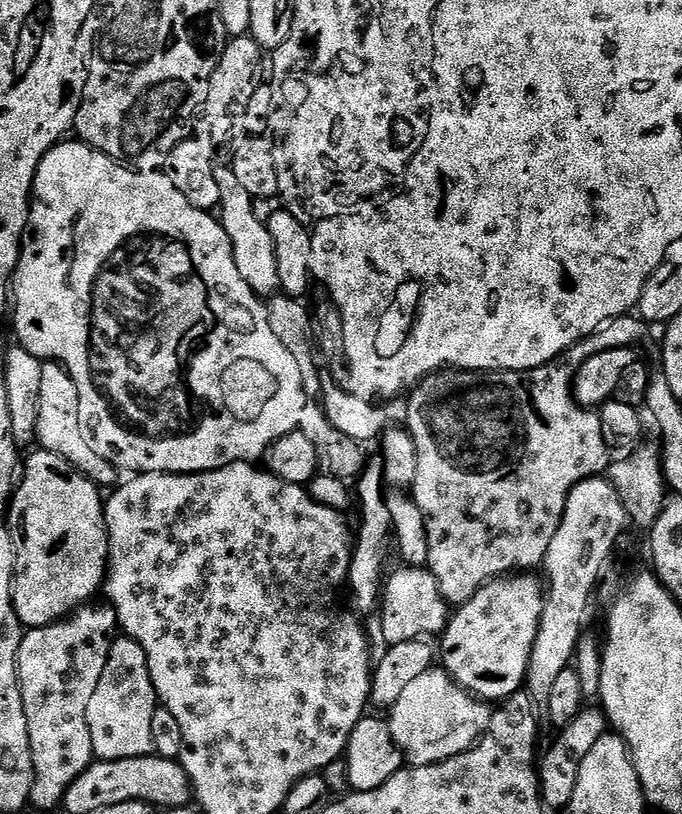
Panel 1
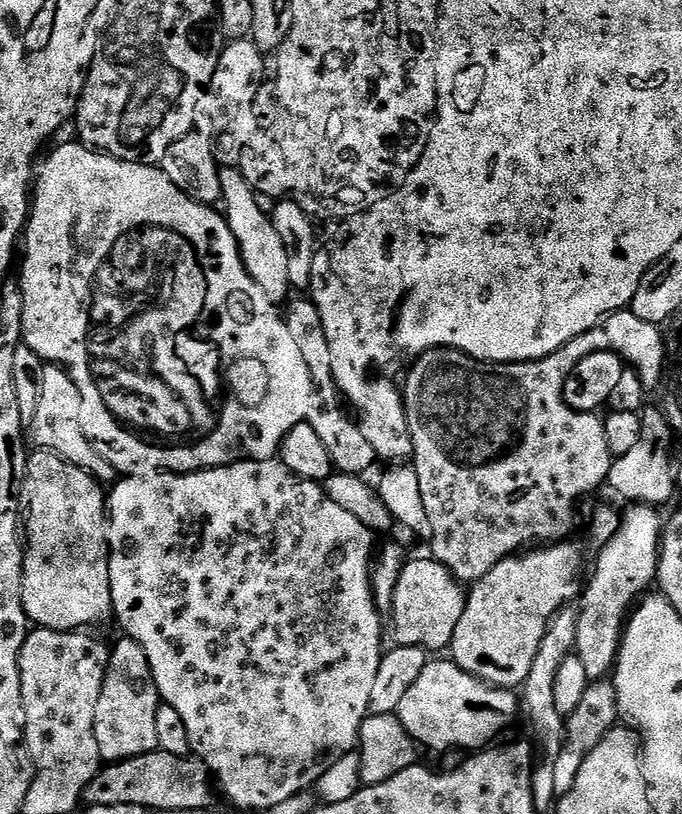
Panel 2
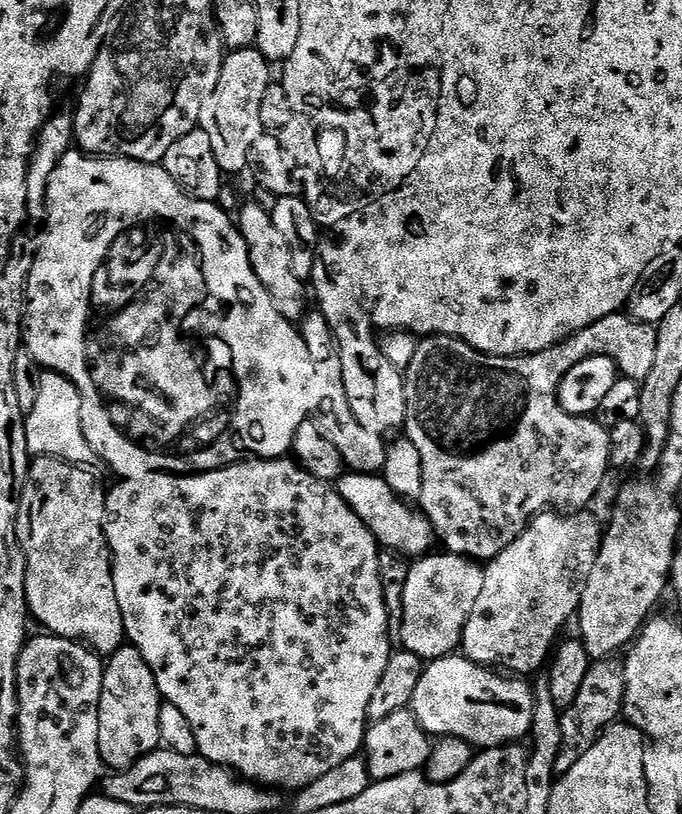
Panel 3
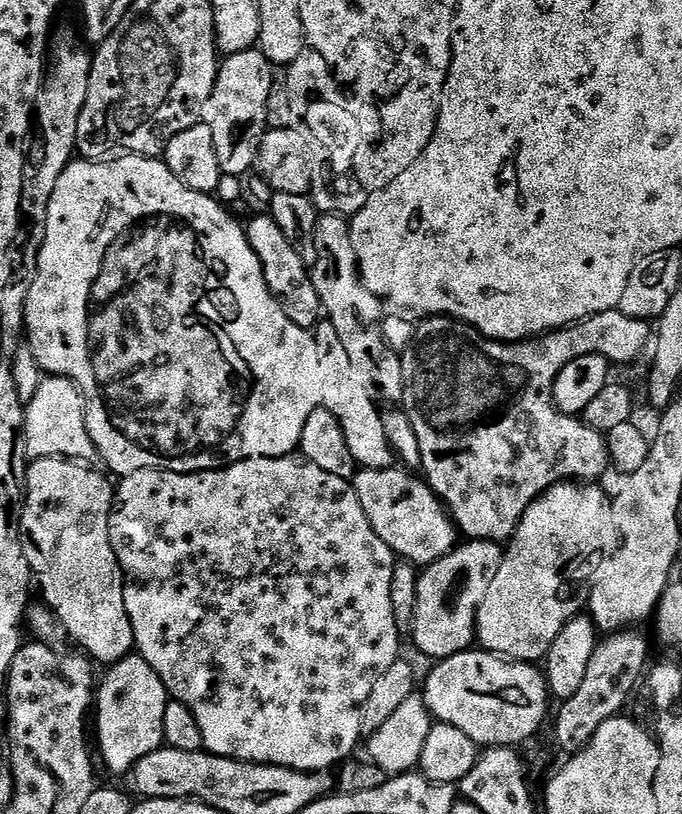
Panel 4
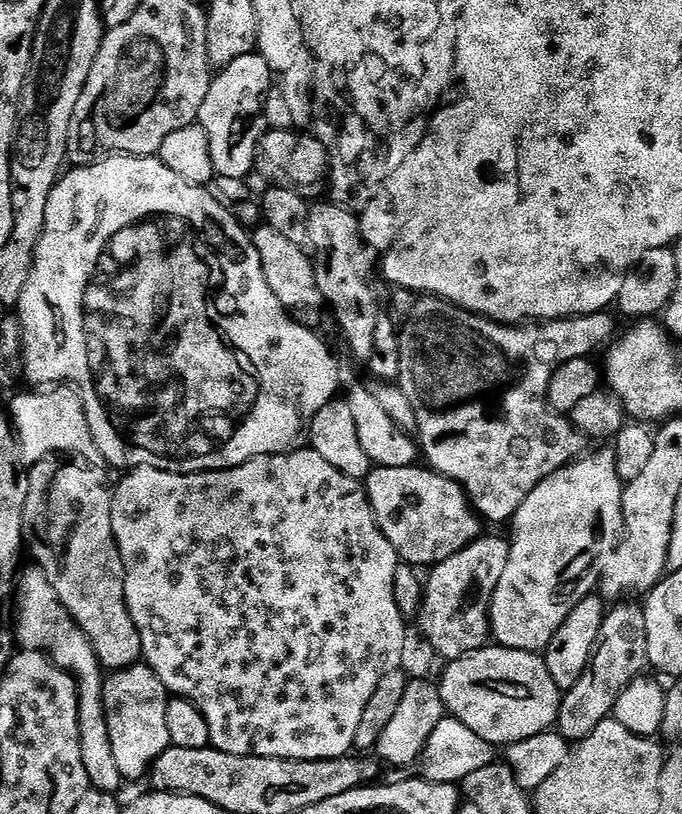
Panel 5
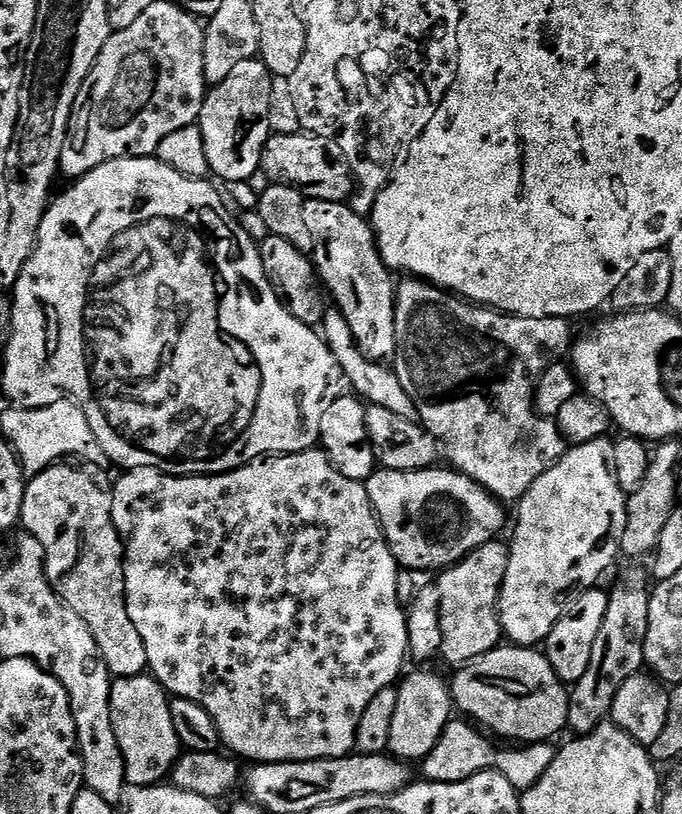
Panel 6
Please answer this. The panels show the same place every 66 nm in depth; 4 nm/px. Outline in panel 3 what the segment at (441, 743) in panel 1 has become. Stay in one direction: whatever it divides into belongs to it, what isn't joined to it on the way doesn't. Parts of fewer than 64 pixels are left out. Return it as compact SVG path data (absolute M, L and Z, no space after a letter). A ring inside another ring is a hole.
M463 654L443 656L425 663L422 678L418 678L418 690L414 690L410 710L429 737L453 736L480 750L499 748L506 744L523 741L523 736L525 739L531 733L536 695L533 685L527 684L524 680L527 679L517 678L512 674L501 674L487 666L475 664Z

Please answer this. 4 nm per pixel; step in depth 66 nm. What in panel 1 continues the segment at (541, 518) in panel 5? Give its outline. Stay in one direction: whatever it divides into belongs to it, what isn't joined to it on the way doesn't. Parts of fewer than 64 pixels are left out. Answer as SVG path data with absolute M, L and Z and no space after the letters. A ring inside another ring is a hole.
M509 574L499 580L489 580L464 604L451 613L447 628L439 637L438 660L445 672L467 692L485 702L503 702L525 687L530 662L530 650L538 634L544 609L545 589L532 574Z

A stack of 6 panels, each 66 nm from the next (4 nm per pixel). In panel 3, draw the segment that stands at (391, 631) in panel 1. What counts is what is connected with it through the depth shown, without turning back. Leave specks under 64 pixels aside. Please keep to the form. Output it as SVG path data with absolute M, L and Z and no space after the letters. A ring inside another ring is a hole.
M429 554L419 557L410 567L406 575L405 590L402 591L402 630L399 643L403 651L413 652L425 662L431 662L443 656L453 655L461 647L464 639L464 627L470 618L470 610L474 610L474 602L478 602L478 594L482 594L484 568L467 556Z

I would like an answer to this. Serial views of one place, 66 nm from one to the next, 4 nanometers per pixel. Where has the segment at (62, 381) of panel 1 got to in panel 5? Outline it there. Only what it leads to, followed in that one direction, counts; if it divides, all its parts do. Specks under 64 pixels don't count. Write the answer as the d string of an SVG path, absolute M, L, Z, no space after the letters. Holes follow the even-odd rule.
M56 386L51 390L36 390L33 396L16 396L12 400L10 419L16 436L20 439L20 458L31 466L39 460L69 452L69 457L84 462L101 459L86 418L86 410L79 392L71 386Z

